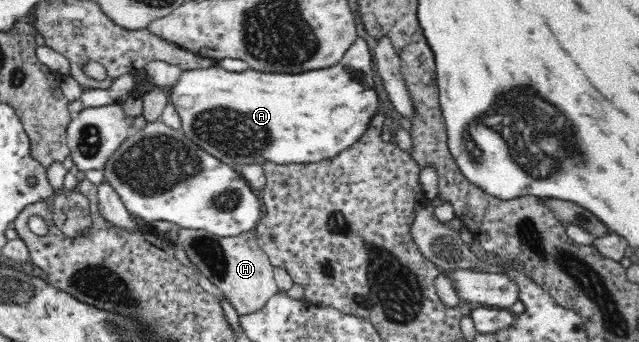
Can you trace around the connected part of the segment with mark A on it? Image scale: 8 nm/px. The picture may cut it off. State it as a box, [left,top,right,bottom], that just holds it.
[169,37,380,171]

